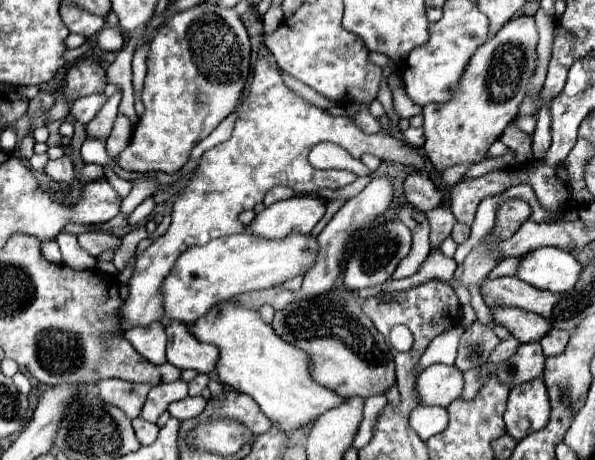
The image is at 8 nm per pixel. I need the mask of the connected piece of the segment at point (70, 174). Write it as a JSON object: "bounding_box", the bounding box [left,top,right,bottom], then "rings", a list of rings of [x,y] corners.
{"bounding_box":[44,154,74,184],"rings":[[[64,154],[64,156],[58,158],[58,160],[50,160],[50,162],[46,164],[44,172],[46,172],[52,180],[56,180],[56,182],[60,182],[60,184],[72,184],[72,182],[74,182],[74,164],[72,164],[72,160],[68,158],[68,154]]]}

